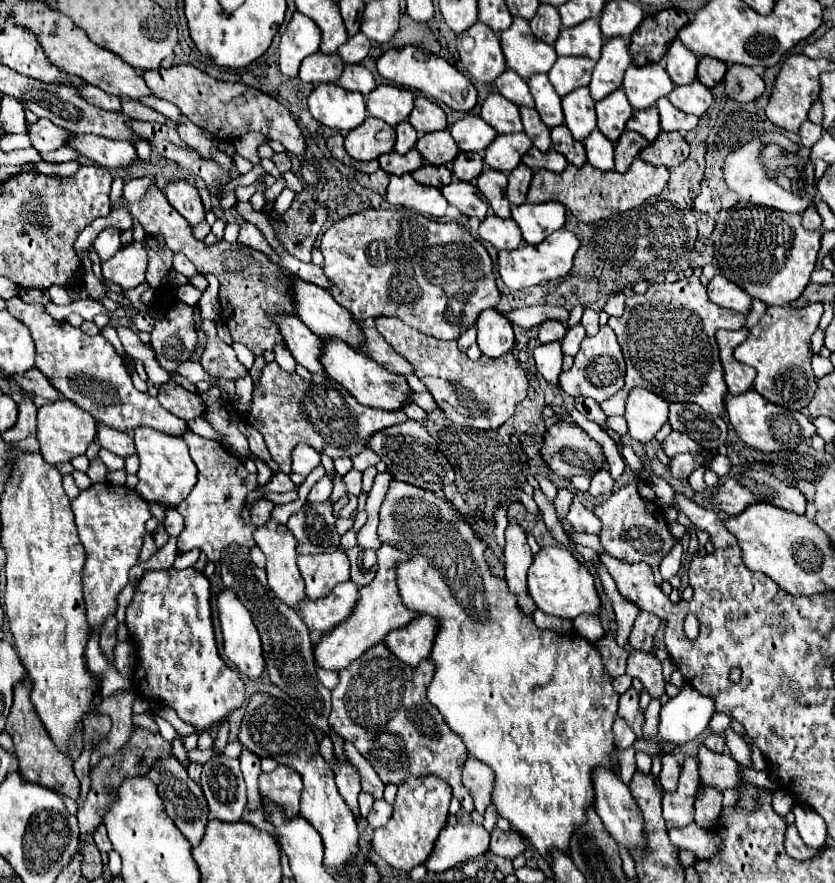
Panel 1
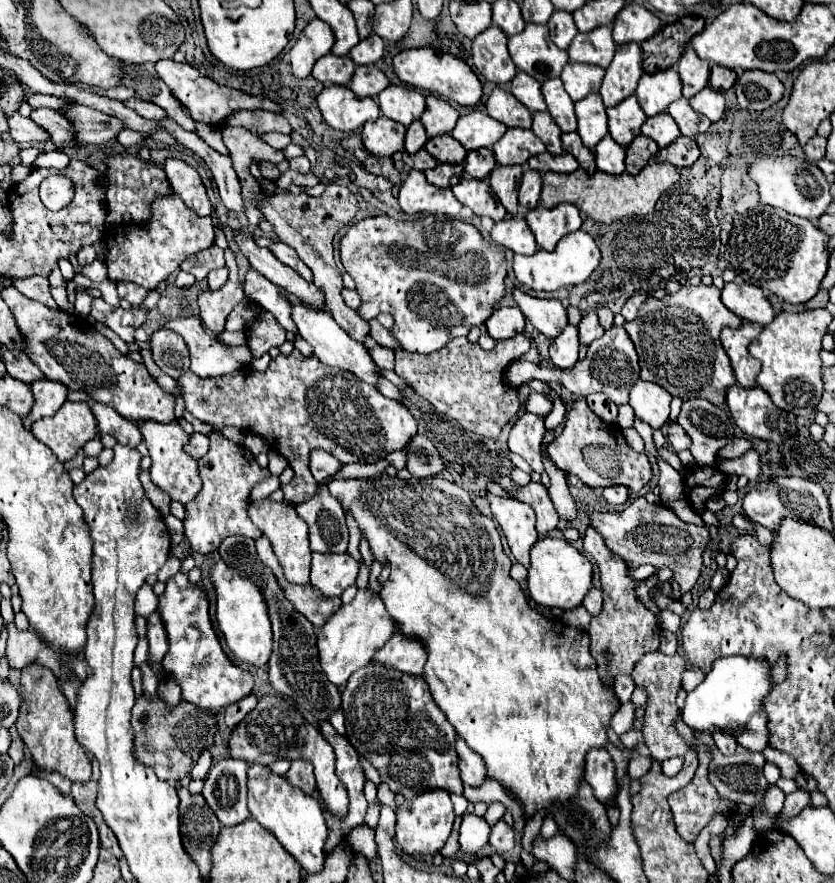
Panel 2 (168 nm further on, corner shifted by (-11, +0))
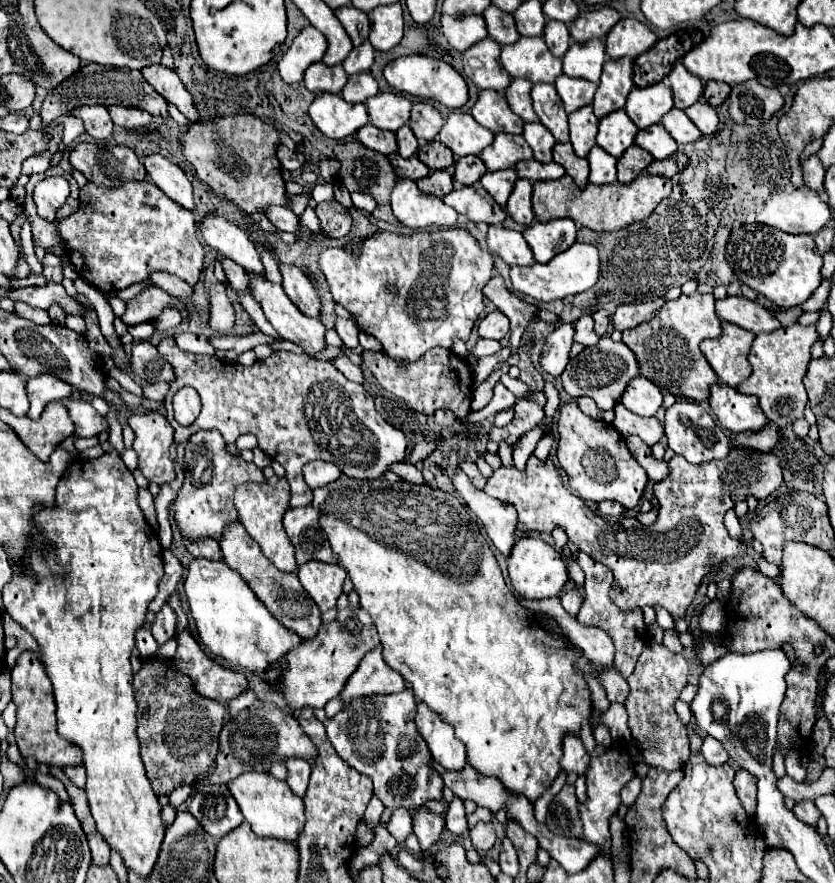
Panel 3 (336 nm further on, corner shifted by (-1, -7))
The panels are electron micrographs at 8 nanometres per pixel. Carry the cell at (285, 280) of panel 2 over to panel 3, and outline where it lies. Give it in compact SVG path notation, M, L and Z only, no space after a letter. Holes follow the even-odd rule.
M216 212L200 216L198 230L210 248L218 250L226 258L232 258L246 272L256 272L256 274L264 272L264 266L262 266L260 254L256 252L254 242L248 238L244 230L240 230L224 216Z

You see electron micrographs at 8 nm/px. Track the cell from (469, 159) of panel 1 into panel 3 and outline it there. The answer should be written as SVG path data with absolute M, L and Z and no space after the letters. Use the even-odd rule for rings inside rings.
M464 156L456 162L454 180L458 184L476 184L486 174L486 166L478 156Z

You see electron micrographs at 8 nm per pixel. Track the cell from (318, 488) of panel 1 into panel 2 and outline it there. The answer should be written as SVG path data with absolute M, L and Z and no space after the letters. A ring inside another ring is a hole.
M382 477L382 481L378 481L378 483L360 481L360 479L342 479L342 481L330 481L328 491L336 499L340 499L340 503L346 509L352 509L356 521L360 523L360 531L364 531L368 541L370 541L372 553L382 563L390 561L390 565L392 565L390 577L384 583L380 597L384 601L388 613L392 615L392 619L400 625L400 631L404 635L418 637L426 643L428 661L424 667L424 677L430 685L430 693L432 693L432 699L436 701L436 705L446 713L448 721L456 727L458 735L466 741L466 745L472 751L476 751L478 755L482 755L486 769L488 769L488 777L496 779L500 785L504 785L504 789L510 795L518 795L518 801L522 803L522 807L526 807L526 815L530 815L530 819L538 813L538 809L544 809L546 815L554 813L554 809L562 807L562 803L566 803L566 799L572 799L572 795L578 793L578 783L584 781L586 753L594 747L604 747L608 743L606 727L610 725L612 715L620 707L618 697L614 695L614 689L602 685L602 679L596 673L596 661L592 659L592 655L588 651L588 645L590 645L588 633L572 627L572 643L570 643L570 639L566 639L566 633L554 633L552 621L548 621L544 615L540 615L538 611L528 607L522 589L510 577L512 563L504 555L504 549L500 543L500 533L498 533L494 521L488 519L486 515L482 515L474 507L470 495L462 487L458 487L456 483L444 481L440 477L428 477L428 479L412 477L412 481L402 481L396 477Z

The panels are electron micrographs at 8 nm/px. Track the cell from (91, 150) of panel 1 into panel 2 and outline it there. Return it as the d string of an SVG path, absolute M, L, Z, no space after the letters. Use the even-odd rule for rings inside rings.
M40 107L40 109L32 111L32 119L50 133L54 145L60 151L64 151L68 147L74 147L74 127L68 119L64 119L64 115L56 113L54 109Z

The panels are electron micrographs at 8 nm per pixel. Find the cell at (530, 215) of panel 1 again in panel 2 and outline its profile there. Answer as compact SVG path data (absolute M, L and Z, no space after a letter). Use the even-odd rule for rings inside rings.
M560 203L554 209L546 209L542 205L530 209L526 213L526 223L536 237L536 243L546 251L554 251L556 243L566 233L580 229L582 219L578 207L574 207L572 203Z

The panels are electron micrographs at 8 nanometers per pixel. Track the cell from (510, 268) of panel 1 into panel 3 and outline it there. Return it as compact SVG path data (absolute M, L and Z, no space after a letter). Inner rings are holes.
M580 242L570 246L566 252L556 254L546 264L534 262L530 266L512 266L512 270L510 270L514 290L518 290L518 292L522 292L526 296L532 296L538 302L564 300L570 294L584 292L584 290L592 288L598 282L598 274L600 274L598 248L594 244L580 244Z

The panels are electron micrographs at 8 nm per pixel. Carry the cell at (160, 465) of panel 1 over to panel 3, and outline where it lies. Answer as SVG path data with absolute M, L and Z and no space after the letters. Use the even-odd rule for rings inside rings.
M138 412L128 418L136 438L132 448L138 454L138 468L156 484L166 484L176 478L174 464L170 460L172 426L160 412Z

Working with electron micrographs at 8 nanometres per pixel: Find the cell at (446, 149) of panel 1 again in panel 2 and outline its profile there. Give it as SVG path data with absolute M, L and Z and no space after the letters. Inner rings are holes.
M438 135L428 139L426 151L440 163L462 163L466 157L466 149L450 135Z

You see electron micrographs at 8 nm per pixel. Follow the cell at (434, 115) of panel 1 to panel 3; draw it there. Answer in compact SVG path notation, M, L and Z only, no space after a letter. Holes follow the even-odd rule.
M416 102L410 112L410 128L418 140L430 142L438 136L444 124L442 114L430 102Z

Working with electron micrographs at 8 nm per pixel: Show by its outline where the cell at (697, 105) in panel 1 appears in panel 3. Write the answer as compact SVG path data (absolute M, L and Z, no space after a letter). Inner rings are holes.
M698 100L698 102L692 104L690 108L686 108L684 112L686 112L688 118L700 128L700 132L702 132L704 136L710 136L710 134L716 132L716 128L718 128L718 114L716 114L716 110L714 110L708 102Z

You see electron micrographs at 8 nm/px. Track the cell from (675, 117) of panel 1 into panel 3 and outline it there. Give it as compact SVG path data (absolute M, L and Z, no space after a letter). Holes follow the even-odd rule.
M672 108L668 114L664 114L662 124L680 146L684 146L688 142L696 142L702 136L700 130L696 130L696 126L692 126L692 120L682 110L676 110L676 108Z

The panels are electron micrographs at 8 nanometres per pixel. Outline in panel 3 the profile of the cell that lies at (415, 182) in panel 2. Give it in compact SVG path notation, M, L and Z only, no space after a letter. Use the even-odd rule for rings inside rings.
M400 178L396 182L394 190L392 190L392 212L404 226L408 226L412 230L416 230L416 228L432 228L432 226L452 228L456 224L456 218L458 218L458 212L452 206L446 206L442 202L442 198L438 198L438 196L430 196L430 194L420 192L416 182L408 180L408 178Z

